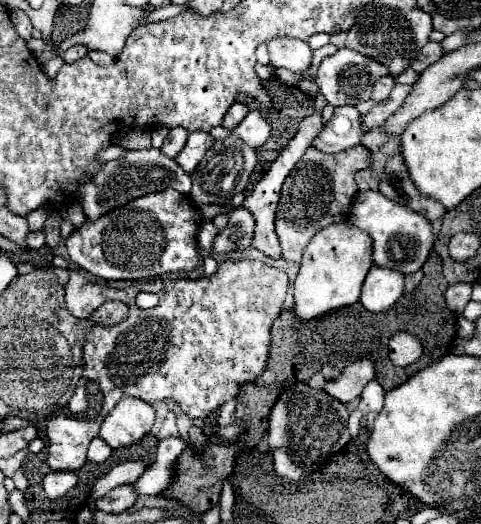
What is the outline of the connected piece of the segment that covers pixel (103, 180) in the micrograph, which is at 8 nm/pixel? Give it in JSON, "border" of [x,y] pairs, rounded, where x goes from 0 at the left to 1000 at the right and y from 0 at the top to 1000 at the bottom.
{"border":[[[270,286],[258,302],[225,309],[208,332],[200,332],[195,347],[183,347],[166,359],[166,385],[175,397],[175,408],[183,412],[183,420],[204,420],[216,408],[266,389],[270,382],[283,382],[291,374],[316,370],[316,366],[333,366],[345,359],[362,359],[378,370],[395,370],[399,359],[399,344],[395,336],[349,298],[341,298],[333,286]]]}

